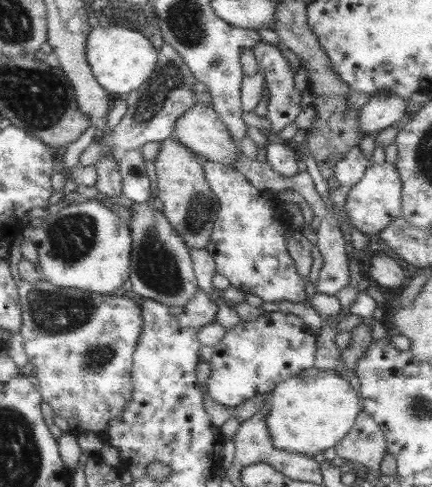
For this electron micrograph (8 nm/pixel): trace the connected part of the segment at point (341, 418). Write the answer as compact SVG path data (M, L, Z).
M314 367L276 383L266 403L264 422L272 446L310 457L333 448L354 425L361 410L359 397L348 381L335 371L321 371Z

